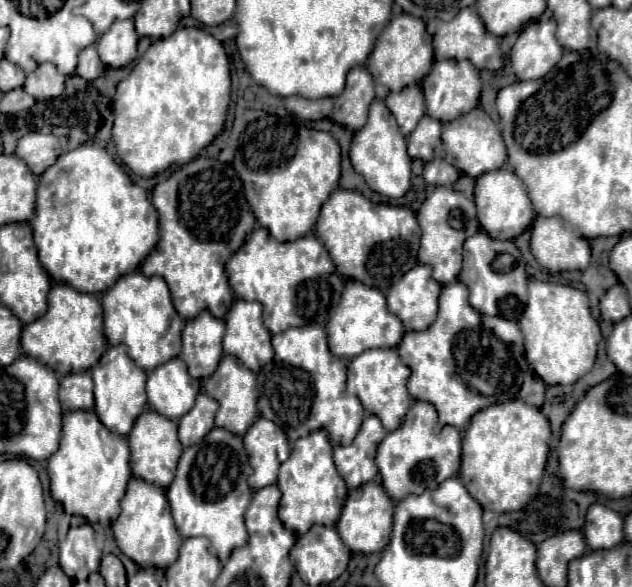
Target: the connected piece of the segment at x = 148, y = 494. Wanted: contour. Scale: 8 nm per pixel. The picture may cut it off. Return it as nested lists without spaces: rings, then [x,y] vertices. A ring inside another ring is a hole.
[[[133,477],[129,481],[127,493],[121,499],[121,515],[113,523],[113,533],[119,549],[143,569],[149,569],[149,567],[165,569],[171,563],[175,563],[179,555],[181,537],[175,531],[165,489],[145,483],[143,479]]]

